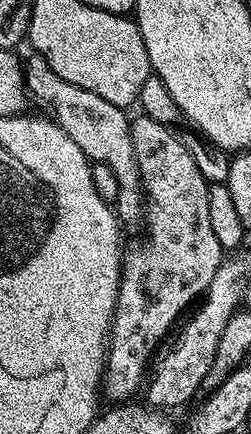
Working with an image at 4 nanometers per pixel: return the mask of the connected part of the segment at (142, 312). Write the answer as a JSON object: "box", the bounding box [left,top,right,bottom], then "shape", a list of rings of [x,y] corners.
{"box":[103,113,223,401],"shape":[[[144,113],[138,114],[138,119],[134,118],[132,122],[130,122],[129,128],[131,129],[131,145],[135,145],[135,161],[139,165],[141,184],[145,190],[145,217],[143,220],[143,227],[144,230],[149,230],[149,236],[146,237],[145,243],[133,243],[130,247],[128,244],[123,251],[123,258],[121,261],[121,283],[117,287],[117,304],[113,310],[113,326],[107,344],[107,358],[103,372],[104,394],[106,391],[106,393],[113,398],[113,401],[128,400],[130,398],[128,395],[131,394],[140,383],[142,386],[143,376],[146,374],[147,368],[150,366],[151,360],[154,358],[153,350],[156,349],[157,342],[168,333],[169,326],[171,326],[177,318],[179,318],[178,320],[182,318],[181,310],[183,310],[193,298],[196,300],[198,297],[204,296],[205,292],[208,291],[209,286],[211,285],[211,281],[215,277],[215,273],[221,267],[223,262],[223,252],[218,239],[215,238],[214,231],[211,229],[211,213],[207,210],[207,193],[209,192],[210,183],[205,180],[203,173],[199,173],[199,168],[195,166],[195,161],[191,158],[191,153],[187,153],[187,149],[183,149],[183,145],[179,145],[179,141],[175,141],[175,137],[171,137],[171,133],[167,133],[167,129],[163,129],[163,125],[159,125],[159,121],[151,121],[151,117],[147,117]]]}

